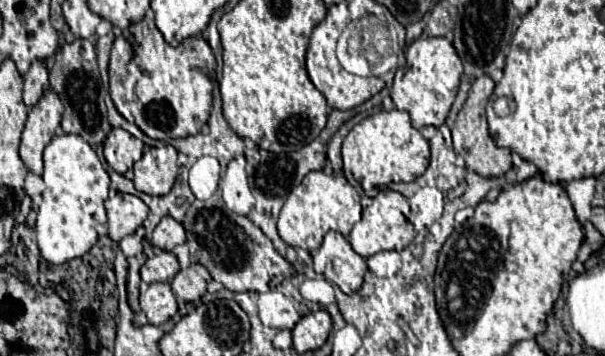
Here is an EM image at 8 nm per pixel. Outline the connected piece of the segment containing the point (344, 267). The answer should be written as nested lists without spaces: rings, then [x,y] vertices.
[[[327,232],[321,248],[313,256],[315,256],[315,272],[322,274],[329,282],[337,284],[345,294],[353,294],[361,288],[363,276],[367,272],[367,264],[365,264],[365,258],[361,258],[351,248],[345,236],[341,236],[339,232]]]

